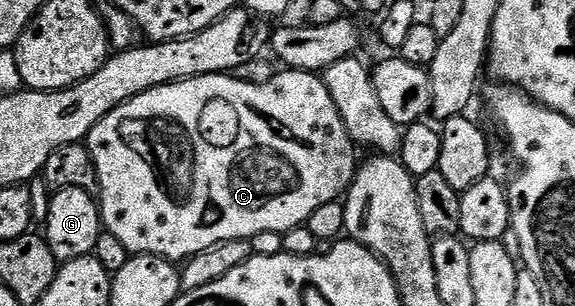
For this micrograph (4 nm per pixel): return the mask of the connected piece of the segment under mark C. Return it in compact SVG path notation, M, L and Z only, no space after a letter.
M283 70L269 82L265 82L265 86L237 82L231 74L192 76L190 80L162 84L153 90L137 94L132 100L125 101L105 118L101 118L101 122L93 126L85 143L99 179L97 199L104 229L111 232L113 238L117 238L117 242L121 242L121 246L125 246L129 254L160 256L172 262L186 262L192 256L201 254L221 242L250 240L252 236L264 234L265 231L284 233L304 227L309 214L313 214L317 206L325 206L329 202L339 200L346 193L357 171L356 145L345 130L345 122L341 122L341 114L337 114L337 106L333 106L333 98L329 98L329 90L324 86L322 79L313 72Z

